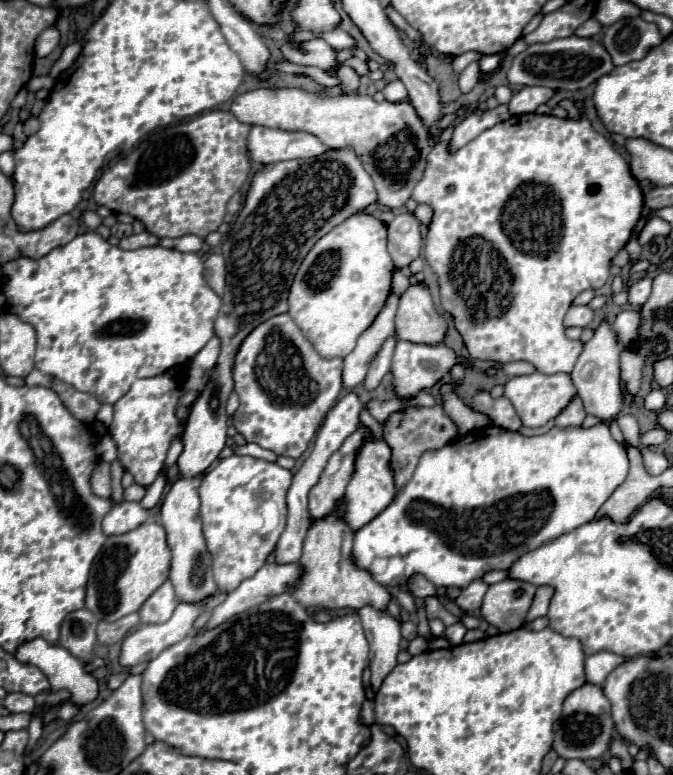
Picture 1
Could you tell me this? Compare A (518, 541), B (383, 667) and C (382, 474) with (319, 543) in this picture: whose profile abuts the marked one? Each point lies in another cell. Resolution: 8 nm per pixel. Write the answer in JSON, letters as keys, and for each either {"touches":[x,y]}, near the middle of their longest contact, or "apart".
{"A":{"touches":[362,566]},"B":{"touches":[371,606]},"C":{"touches":[343,517]}}

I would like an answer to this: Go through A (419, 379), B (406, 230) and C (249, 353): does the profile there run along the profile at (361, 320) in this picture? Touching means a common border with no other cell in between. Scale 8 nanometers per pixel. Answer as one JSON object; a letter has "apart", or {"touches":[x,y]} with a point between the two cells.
{"A":"apart","B":{"touches":[387,249]},"C":{"touches":[309,340]}}

